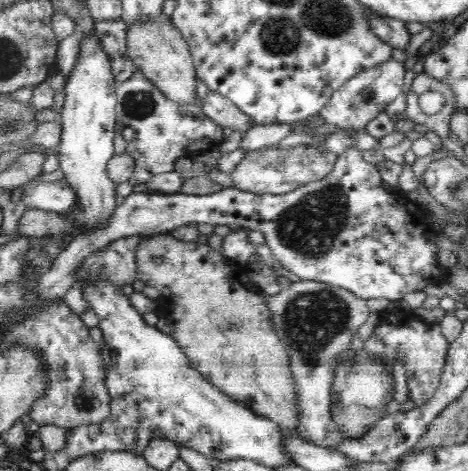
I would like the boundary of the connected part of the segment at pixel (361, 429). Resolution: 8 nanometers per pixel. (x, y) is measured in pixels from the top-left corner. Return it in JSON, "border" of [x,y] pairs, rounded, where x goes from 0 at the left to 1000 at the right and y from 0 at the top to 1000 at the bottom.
{"border":[[[739,741],[720,756],[709,805],[709,890],[724,904],[724,917],[737,932],[778,928],[808,892],[827,877],[829,856],[840,847],[838,788],[821,783],[821,771],[808,758],[795,758],[782,741],[756,747]]]}

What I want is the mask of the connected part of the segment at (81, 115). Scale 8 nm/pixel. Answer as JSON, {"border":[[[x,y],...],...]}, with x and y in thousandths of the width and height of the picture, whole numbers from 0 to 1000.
{"border":[[[192,72],[192,76],[177,79],[171,85],[167,125],[150,159],[139,170],[139,210],[130,231],[130,299],[124,314],[124,333],[128,333],[128,359],[137,365],[137,378],[147,397],[156,401],[158,414],[162,414],[160,431],[171,425],[171,437],[184,442],[184,446],[162,446],[162,450],[150,454],[150,463],[167,467],[167,476],[184,476],[184,480],[171,480],[171,488],[188,488],[188,484],[209,488],[201,476],[231,476],[246,450],[250,393],[226,363],[233,340],[246,329],[241,301],[250,257],[246,236],[250,217],[246,180],[250,174],[237,151],[235,130],[214,96],[207,96],[207,87],[199,85],[197,72]]]}

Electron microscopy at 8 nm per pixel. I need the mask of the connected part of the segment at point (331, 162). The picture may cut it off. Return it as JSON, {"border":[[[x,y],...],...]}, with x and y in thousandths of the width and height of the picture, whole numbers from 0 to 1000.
{"border":[[[637,306],[611,318],[538,321],[496,363],[496,382],[504,386],[509,406],[534,408],[547,414],[611,414],[632,399],[647,397],[671,384],[682,384],[705,372],[722,340],[720,327],[675,331],[667,310]]]}

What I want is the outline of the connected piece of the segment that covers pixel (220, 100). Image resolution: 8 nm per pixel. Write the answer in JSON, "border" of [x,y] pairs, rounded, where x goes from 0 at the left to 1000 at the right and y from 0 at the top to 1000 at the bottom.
{"border":[[[449,193],[436,210],[429,210],[436,242],[466,261],[472,270],[509,276],[513,285],[526,280],[536,263],[532,251],[506,234],[504,223],[489,208],[468,195]]]}

